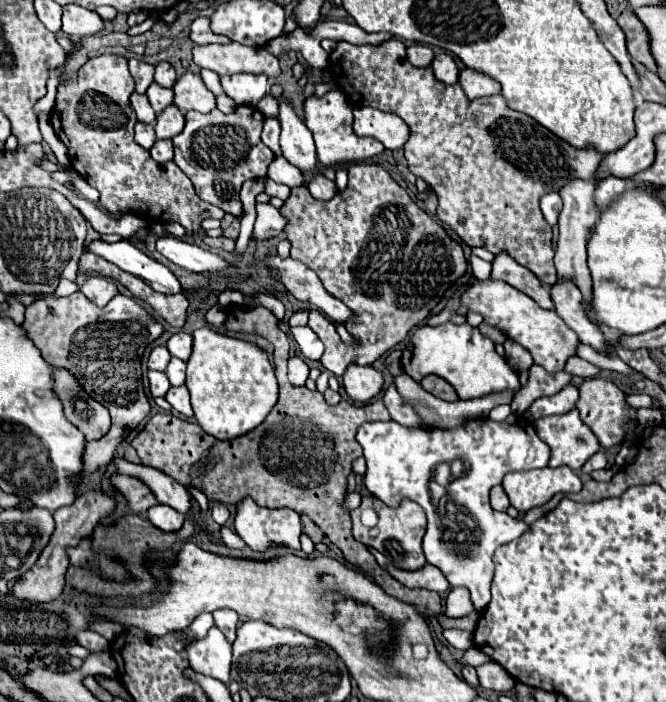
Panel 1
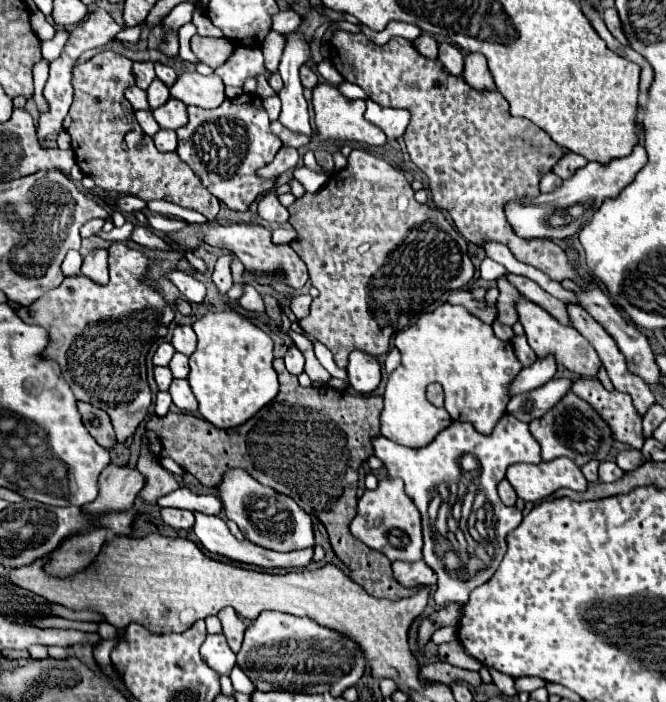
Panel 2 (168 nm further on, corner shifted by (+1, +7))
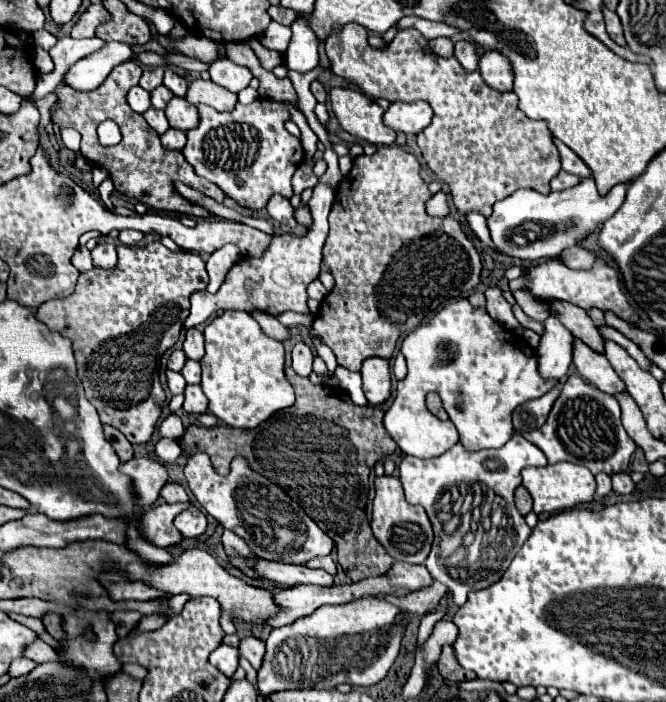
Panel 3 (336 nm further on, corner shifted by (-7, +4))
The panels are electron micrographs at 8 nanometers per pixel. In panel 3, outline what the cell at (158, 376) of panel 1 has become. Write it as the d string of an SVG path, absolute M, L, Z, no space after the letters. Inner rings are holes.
M166 371L166 377L168 377L168 389L170 389L170 393L172 395L178 395L178 393L182 393L184 391L184 387L186 387L186 381L184 381L184 377L180 375L180 373L176 373L176 371Z

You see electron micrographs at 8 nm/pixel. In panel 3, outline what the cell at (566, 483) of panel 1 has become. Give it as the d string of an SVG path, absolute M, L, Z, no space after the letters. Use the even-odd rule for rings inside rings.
M556 463L546 467L526 467L522 471L522 485L528 489L528 493L534 499L534 513L554 513L564 509L574 509L582 503L588 503L594 499L596 493L596 481L590 469L576 465L576 463Z

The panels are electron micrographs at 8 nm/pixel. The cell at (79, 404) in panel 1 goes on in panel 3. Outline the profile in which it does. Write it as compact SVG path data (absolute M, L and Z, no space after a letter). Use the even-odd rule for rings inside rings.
M104 425L104 435L106 439L110 441L110 445L114 447L116 455L120 457L120 461L130 461L132 459L132 443L124 437L122 431L118 429L112 429L112 425Z

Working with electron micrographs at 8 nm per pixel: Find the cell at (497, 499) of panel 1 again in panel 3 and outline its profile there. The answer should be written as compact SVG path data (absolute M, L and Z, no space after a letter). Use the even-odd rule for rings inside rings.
M520 485L516 491L514 491L514 499L516 499L516 507L522 515L528 515L532 511L532 497L530 493Z

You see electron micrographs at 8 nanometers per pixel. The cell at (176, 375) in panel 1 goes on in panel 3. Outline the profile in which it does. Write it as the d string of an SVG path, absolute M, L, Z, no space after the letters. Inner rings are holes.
M186 361L184 369L180 371L186 379L186 383L200 383L200 363L196 361Z

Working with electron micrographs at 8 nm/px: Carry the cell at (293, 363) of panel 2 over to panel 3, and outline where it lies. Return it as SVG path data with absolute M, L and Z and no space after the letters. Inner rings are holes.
M296 343L292 349L292 369L302 375L308 377L312 373L312 349L306 343Z

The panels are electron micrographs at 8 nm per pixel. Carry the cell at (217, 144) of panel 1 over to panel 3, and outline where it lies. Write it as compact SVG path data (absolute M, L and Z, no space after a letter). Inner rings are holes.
M258 97L250 105L236 103L234 111L228 111L228 113L220 113L212 107L206 107L206 105L200 105L198 111L200 111L200 125L186 133L188 143L182 149L182 153L200 177L216 183L230 199L234 199L238 205L242 205L250 211L264 209L268 199L274 193L280 193L284 197L292 197L292 175L304 157L304 149L300 145L300 139L290 135L284 129L284 121L290 119L290 113L284 107L284 103Z

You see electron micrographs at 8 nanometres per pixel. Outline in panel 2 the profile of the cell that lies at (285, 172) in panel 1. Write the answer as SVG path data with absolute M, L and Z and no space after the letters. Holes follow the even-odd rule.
M306 166L296 168L294 170L294 178L306 188L306 192L318 192L326 184L326 180L328 180L328 176L320 174L320 172L314 172L314 170L306 168Z

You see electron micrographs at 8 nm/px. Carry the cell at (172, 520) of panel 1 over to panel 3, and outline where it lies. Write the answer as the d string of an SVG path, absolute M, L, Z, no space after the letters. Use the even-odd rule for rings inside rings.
M192 505L174 519L174 525L184 537L200 537L206 531L208 521L206 521L206 515Z

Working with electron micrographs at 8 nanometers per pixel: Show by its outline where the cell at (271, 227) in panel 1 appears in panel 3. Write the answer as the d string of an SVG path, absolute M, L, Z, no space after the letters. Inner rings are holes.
M272 195L270 201L268 201L268 205L266 205L266 209L268 209L268 215L270 215L274 221L278 221L278 223L282 223L282 225L288 225L288 227L296 227L294 207L290 205L290 201L288 201L286 197L282 197L282 195Z

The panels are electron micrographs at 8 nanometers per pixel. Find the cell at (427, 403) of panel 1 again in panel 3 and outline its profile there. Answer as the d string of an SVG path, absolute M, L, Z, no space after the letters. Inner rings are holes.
M542 335L540 347L538 347L538 373L544 379L562 379L570 367L570 353L572 345L570 341L564 341L570 337L564 335Z

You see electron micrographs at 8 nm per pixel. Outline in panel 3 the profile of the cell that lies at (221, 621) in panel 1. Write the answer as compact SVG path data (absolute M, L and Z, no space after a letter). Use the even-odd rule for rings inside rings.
M248 635L244 639L240 639L240 657L248 659L250 665L254 669L260 669L260 663L262 663L262 655L264 655L264 641L254 637L254 635Z

